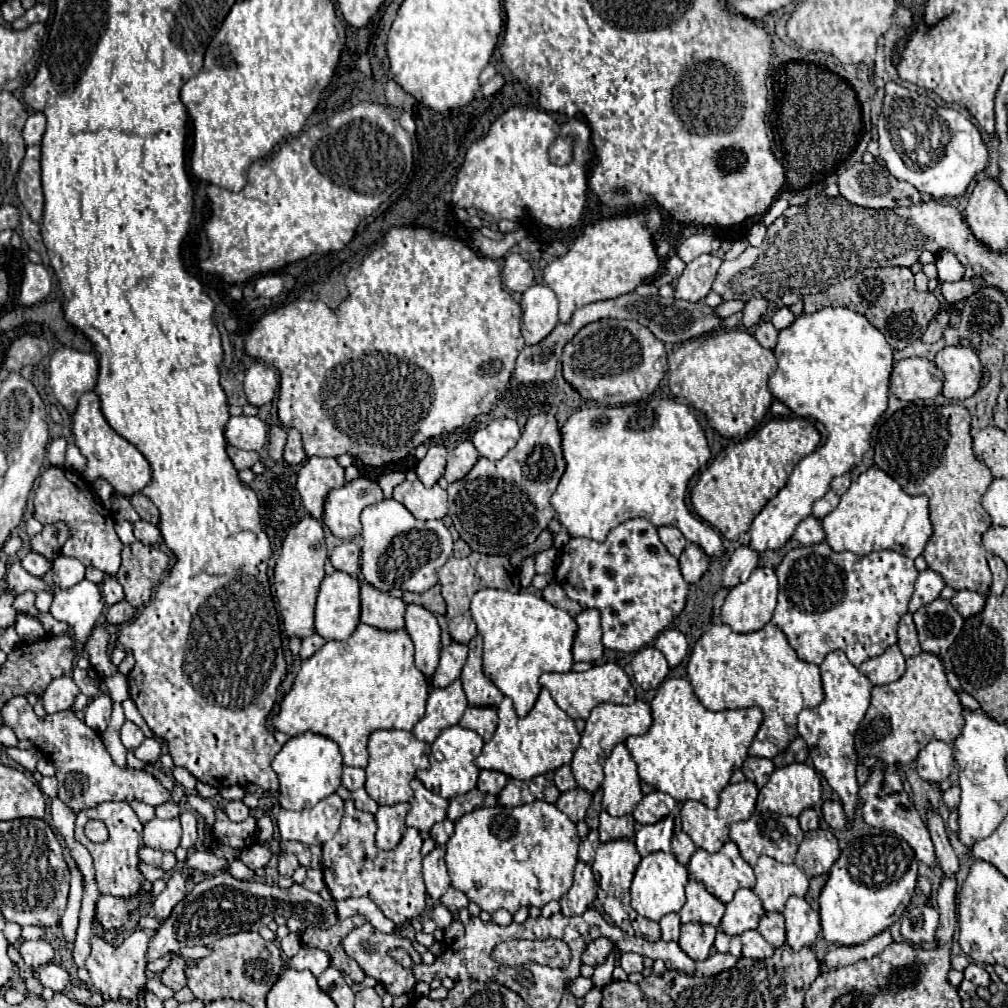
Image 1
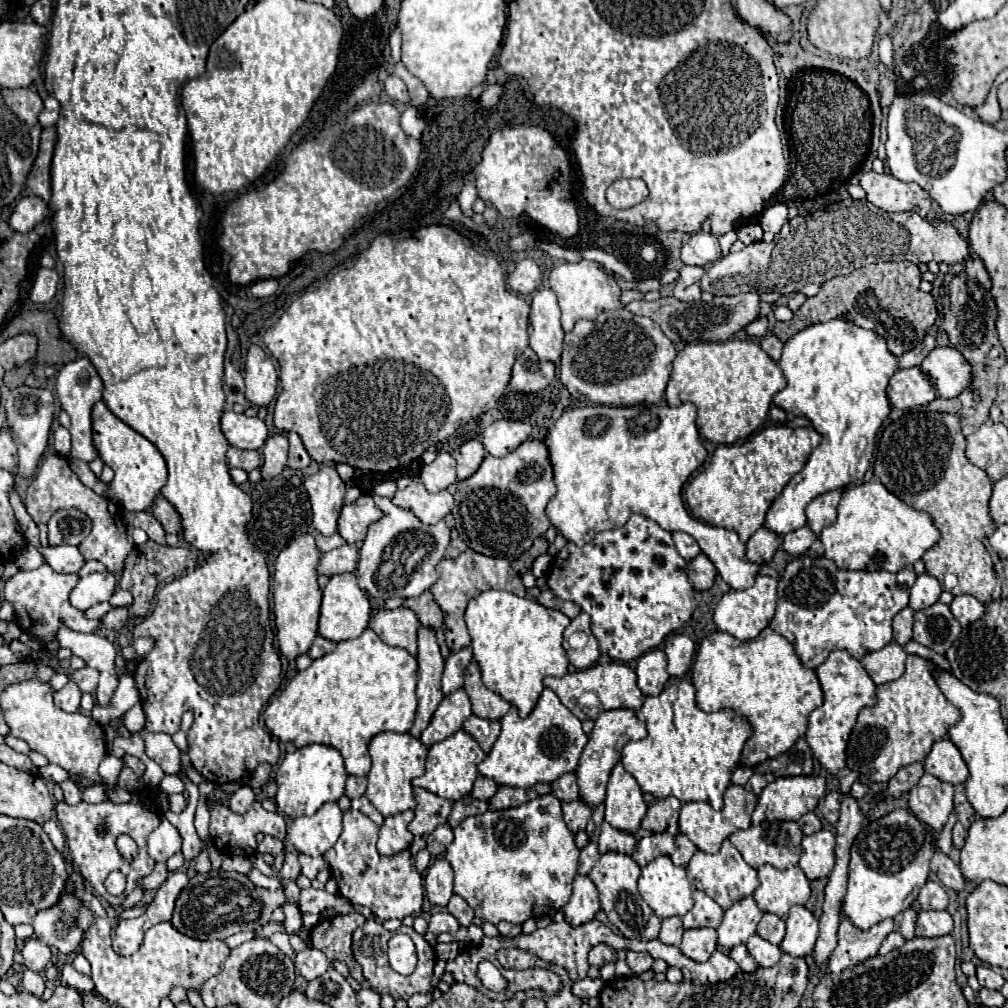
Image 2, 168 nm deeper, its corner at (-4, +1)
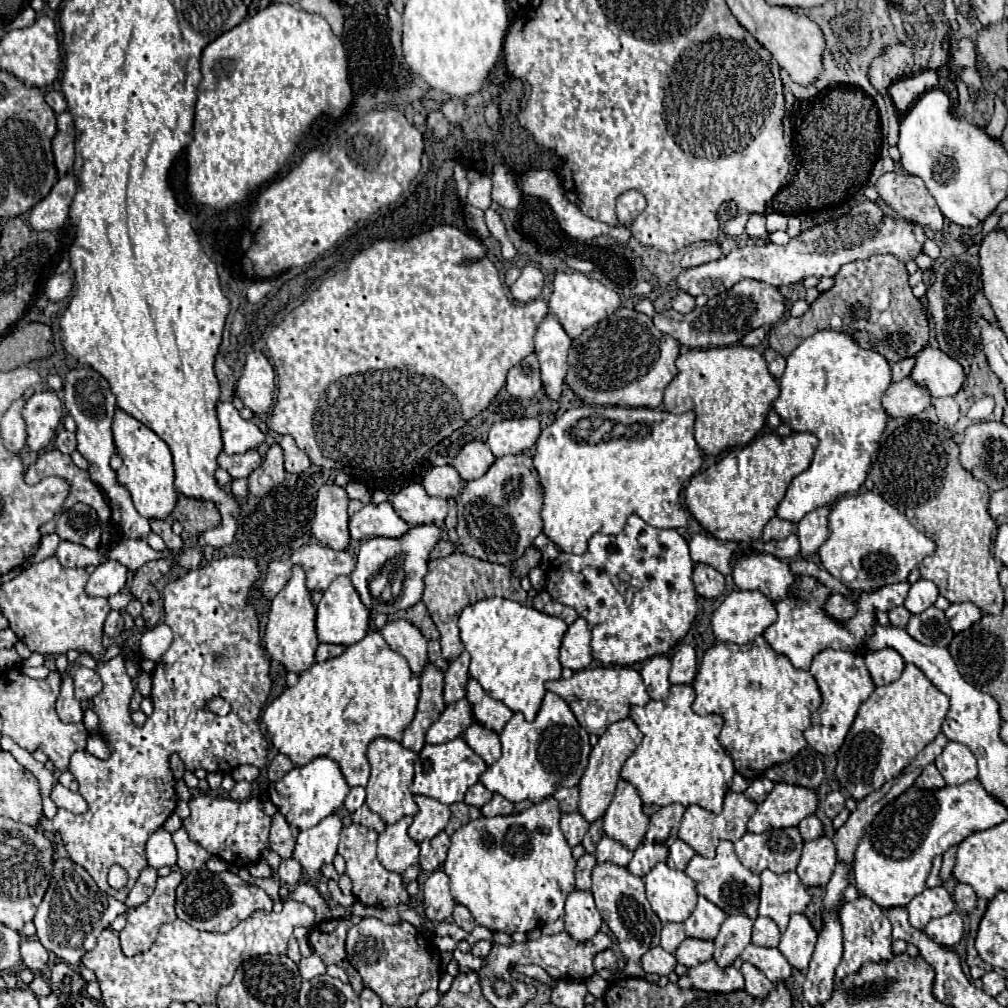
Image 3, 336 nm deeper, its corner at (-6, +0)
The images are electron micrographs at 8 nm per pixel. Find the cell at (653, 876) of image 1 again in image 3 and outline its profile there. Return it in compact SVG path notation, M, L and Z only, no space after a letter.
M657 863L645 877L647 899L663 923L683 923L697 905L695 883L677 869Z

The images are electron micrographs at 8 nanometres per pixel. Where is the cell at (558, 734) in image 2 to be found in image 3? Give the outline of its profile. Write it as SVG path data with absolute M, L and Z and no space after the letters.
M545 693L535 721L529 723L521 713L515 713L499 737L501 757L479 777L479 781L491 793L499 793L507 801L517 803L529 799L539 803L553 797L553 793L561 787L579 785L587 769L591 753L589 733L577 723L569 705L555 693Z

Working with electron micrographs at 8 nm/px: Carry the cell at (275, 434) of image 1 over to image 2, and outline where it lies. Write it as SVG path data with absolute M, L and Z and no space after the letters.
M279 432L279 434L267 438L267 442L263 446L263 466L261 466L263 480L271 480L277 474L281 474L281 470L287 464L287 448L289 448L287 434Z

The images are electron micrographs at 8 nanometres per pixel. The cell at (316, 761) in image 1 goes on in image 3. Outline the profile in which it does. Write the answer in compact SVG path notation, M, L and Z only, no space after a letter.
M317 757L305 767L291 769L281 781L273 783L273 789L277 791L273 797L277 809L285 815L287 823L297 829L309 829L323 821L327 815L337 813L349 793L349 785L341 775L339 765L327 757Z

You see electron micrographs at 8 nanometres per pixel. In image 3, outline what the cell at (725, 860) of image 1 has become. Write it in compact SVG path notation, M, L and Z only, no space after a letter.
M721 841L717 845L717 855L713 859L695 855L685 873L695 881L695 889L699 895L709 899L713 905L717 905L721 911L727 915L733 913L747 913L749 919L757 917L757 907L759 907L759 875L753 875L747 867L741 865L741 861L735 855L733 843L731 841Z

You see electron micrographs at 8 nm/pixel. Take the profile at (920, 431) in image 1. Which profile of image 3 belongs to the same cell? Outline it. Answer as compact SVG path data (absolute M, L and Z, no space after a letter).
M909 419L887 437L869 475L881 497L935 541L935 553L919 565L921 577L933 581L939 595L949 603L971 601L983 613L999 615L1005 600L991 555L997 525L987 513L989 489L959 465L959 447L951 439L949 429L929 421Z

